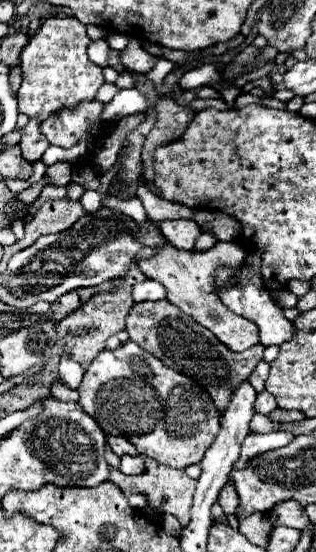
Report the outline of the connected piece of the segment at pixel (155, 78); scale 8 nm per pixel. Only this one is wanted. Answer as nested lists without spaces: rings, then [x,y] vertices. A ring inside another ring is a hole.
[[[158,59],[155,67],[151,71],[149,71],[146,76],[148,77],[148,79],[155,83],[156,89],[161,92],[163,80],[166,75],[172,71],[174,66],[174,63],[168,61],[167,59]]]

